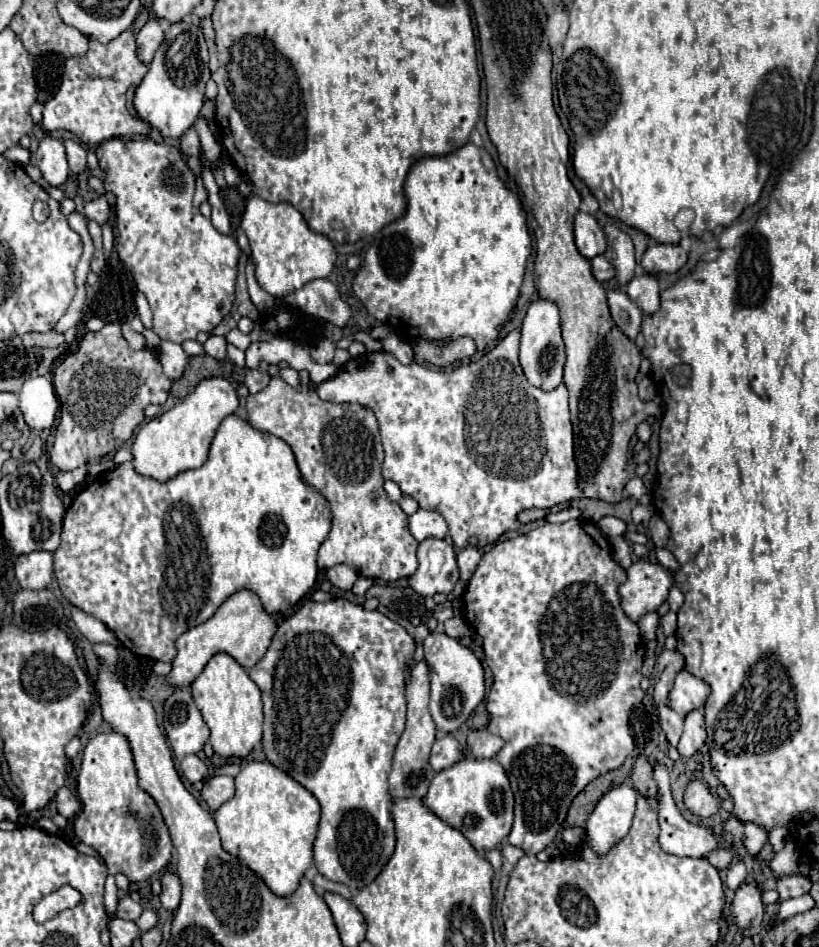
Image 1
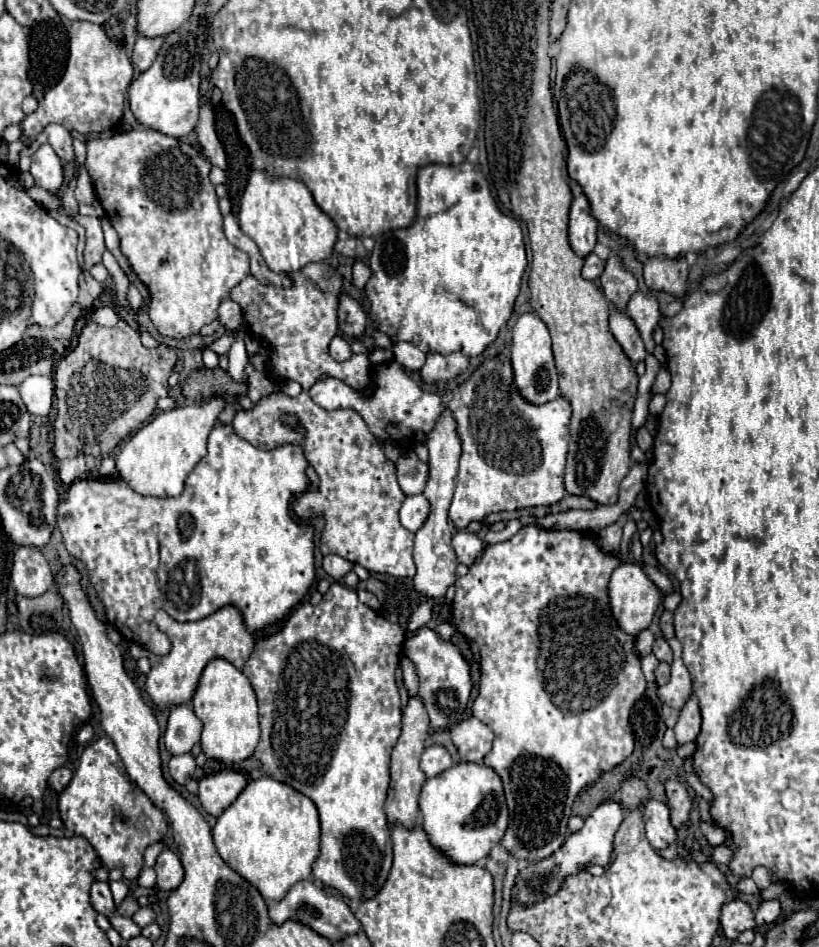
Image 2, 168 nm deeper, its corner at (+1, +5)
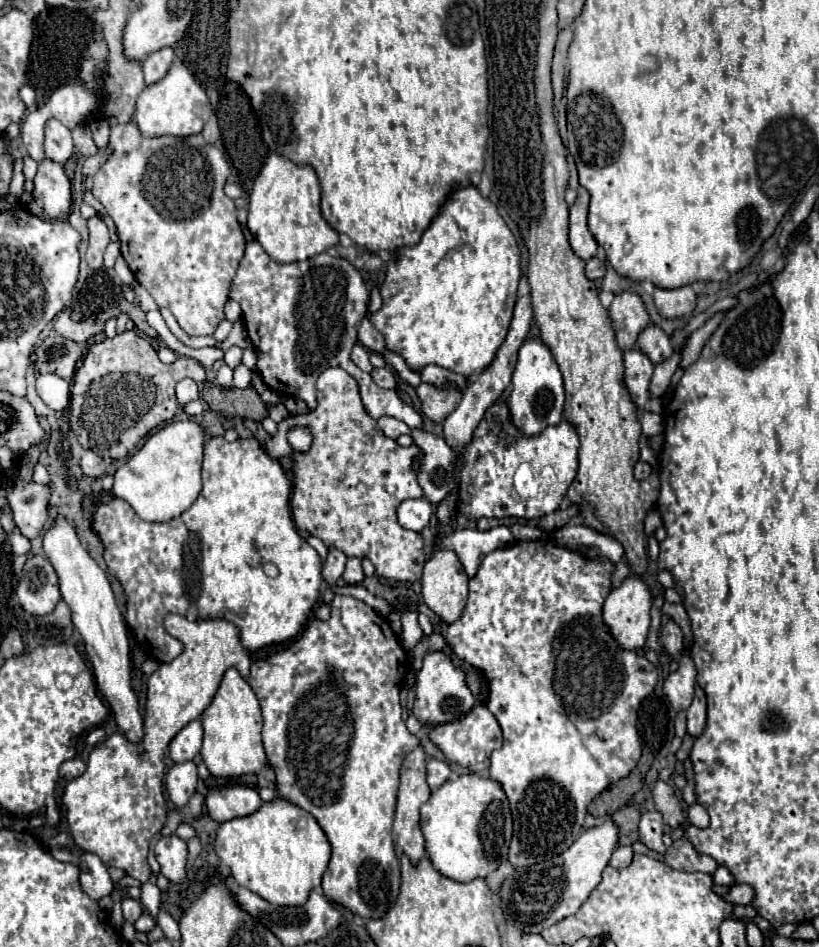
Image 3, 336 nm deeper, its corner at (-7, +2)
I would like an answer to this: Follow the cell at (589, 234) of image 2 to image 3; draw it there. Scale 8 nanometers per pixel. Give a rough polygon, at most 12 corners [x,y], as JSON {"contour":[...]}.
{"contour":[[579,187],[571,205],[569,243],[589,261],[599,245],[587,225],[589,193]]}

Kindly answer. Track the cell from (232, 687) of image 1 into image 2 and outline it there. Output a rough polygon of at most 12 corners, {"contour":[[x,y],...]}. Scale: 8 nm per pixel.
{"contour":[[211,660],[191,704],[201,750],[239,764],[259,742],[247,676]]}

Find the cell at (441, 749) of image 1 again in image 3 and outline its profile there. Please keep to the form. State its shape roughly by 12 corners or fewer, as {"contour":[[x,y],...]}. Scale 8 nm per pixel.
{"contour":[[427,761],[427,783],[437,789],[451,777],[447,761]]}

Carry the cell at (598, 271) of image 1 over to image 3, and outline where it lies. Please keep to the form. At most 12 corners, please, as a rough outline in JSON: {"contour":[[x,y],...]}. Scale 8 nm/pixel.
{"contour":[[601,257],[587,261],[587,277],[591,281],[605,275]]}

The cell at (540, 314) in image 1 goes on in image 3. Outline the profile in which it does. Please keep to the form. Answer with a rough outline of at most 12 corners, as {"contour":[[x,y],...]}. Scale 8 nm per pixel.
{"contour":[[527,339],[511,381],[513,423],[527,435],[563,419],[563,377]]}

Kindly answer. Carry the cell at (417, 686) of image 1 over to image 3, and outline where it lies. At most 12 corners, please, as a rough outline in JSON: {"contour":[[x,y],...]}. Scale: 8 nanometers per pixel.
{"contour":[[427,753],[401,765],[393,842],[411,863],[425,857],[419,809],[429,799]]}

